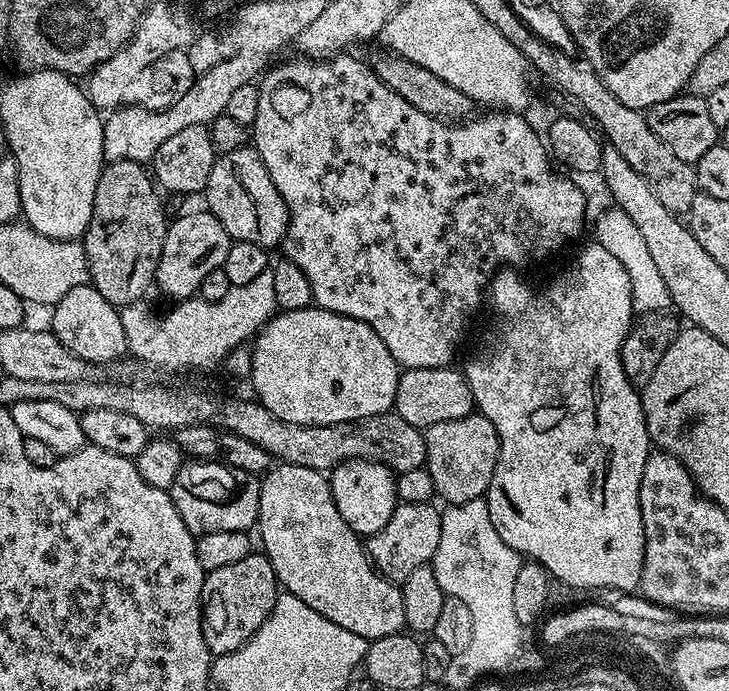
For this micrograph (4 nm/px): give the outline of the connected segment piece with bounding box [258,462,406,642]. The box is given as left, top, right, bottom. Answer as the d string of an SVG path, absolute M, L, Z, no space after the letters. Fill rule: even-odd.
M283 462L263 473L259 532L259 547L270 566L274 566L277 585L294 594L294 598L302 598L310 610L318 610L322 618L330 618L342 630L351 630L370 642L405 631L406 609L402 606L401 585L376 571L365 541L338 514L325 473L310 470L310 466Z

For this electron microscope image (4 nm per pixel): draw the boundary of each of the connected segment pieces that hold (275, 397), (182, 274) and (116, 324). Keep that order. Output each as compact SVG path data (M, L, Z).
M309 306L307 308L290 310L289 312L277 311L274 316L254 336L254 343L251 345L252 354L252 371L250 382L255 399L262 406L266 406L266 410L270 410L270 414L274 414L274 418L282 418L282 422L294 422L298 426L330 426L338 422L350 422L351 420L361 420L362 418L370 418L377 416L383 412L393 411L396 395L398 394L398 378L401 374L401 367L397 364L396 359L390 354L390 350L386 350L386 342L382 342L382 338L378 338L378 334L374 334L374 330L370 330L370 326L366 326L366 322L358 322L358 318L350 318L342 314L334 314L325 308L317 308Z
M210 211L188 212L177 220L173 219L168 226L166 242L162 242L162 258L158 258L155 287L160 287L172 302L195 297L206 274L223 268L232 241L232 237L226 234L222 222L218 222L218 218L214 218Z
M91 283L74 286L74 290L62 297L51 309L52 324L50 330L78 358L86 363L99 366L116 360L128 352L126 333L122 330L122 318L117 305L106 302L102 294Z

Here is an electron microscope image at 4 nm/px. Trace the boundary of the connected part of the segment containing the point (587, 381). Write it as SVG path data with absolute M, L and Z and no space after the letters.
M589 242L573 258L572 265L565 270L564 276L550 281L545 288L531 288L520 275L516 270L501 270L493 276L490 304L492 300L492 308L497 312L496 325L489 330L484 345L462 365L464 377L472 391L473 405L478 409L479 415L494 422L494 430L498 430L500 439L498 466L494 466L494 478L490 478L486 493L490 522L494 522L494 530L498 530L498 538L502 538L506 546L520 553L521 557L541 564L553 581L561 580L572 588L617 588L620 592L635 593L640 586L644 565L644 527L638 490L642 486L642 470L646 470L650 441L641 393L637 385L628 380L620 357L623 340L627 338L634 319L630 274L626 274L622 262L618 262L618 258L614 258L614 254L606 250L606 246Z

